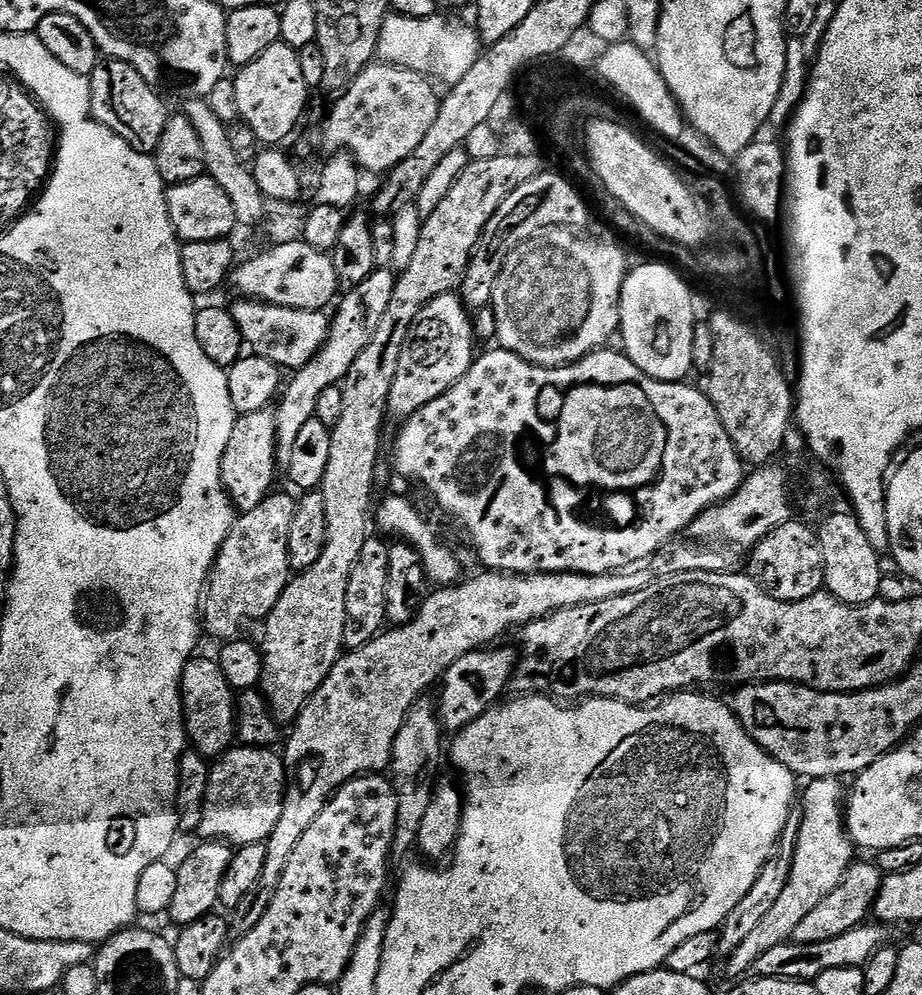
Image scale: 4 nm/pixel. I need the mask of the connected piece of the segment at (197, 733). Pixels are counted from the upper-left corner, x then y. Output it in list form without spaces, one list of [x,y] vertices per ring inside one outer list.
[[[193,658],[188,661],[180,679],[180,701],[184,704],[183,721],[187,739],[201,756],[219,758],[237,743],[237,697],[215,659]]]

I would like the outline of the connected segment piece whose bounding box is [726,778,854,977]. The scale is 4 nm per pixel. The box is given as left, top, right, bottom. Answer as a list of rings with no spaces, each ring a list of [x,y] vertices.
[[[836,778],[813,780],[807,785],[809,788],[805,792],[803,789],[804,816],[802,815],[800,820],[800,834],[794,852],[794,866],[790,872],[790,882],[786,882],[786,890],[782,890],[778,902],[774,902],[770,914],[766,914],[766,918],[762,918],[761,924],[746,936],[746,942],[742,942],[742,946],[738,950],[734,950],[732,956],[727,957],[726,964],[728,964],[730,975],[743,977],[754,966],[754,962],[758,962],[758,958],[762,958],[762,954],[766,954],[766,950],[791,941],[798,922],[802,922],[802,918],[806,918],[806,914],[810,914],[810,910],[814,910],[814,906],[818,906],[818,902],[822,902],[822,898],[826,898],[826,894],[833,892],[848,875],[854,863],[854,857],[852,857],[854,845],[852,839],[848,837],[846,827],[846,788],[840,784],[843,783]]]

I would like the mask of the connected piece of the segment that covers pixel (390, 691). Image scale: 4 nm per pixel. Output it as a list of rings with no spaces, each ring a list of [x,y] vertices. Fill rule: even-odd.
[[[484,570],[481,571],[481,576],[476,576],[473,580],[466,581],[467,579],[465,579],[463,582],[458,582],[453,586],[437,587],[435,591],[425,596],[423,604],[418,609],[418,615],[415,619],[409,621],[408,624],[393,627],[391,629],[393,632],[391,632],[391,630],[385,631],[383,634],[377,636],[376,639],[371,640],[366,646],[345,651],[343,655],[341,655],[338,663],[334,666],[334,670],[326,678],[326,682],[322,682],[320,689],[309,698],[307,706],[303,708],[300,715],[296,717],[294,723],[291,725],[291,728],[293,727],[292,737],[288,740],[288,749],[283,749],[282,752],[282,759],[285,765],[290,769],[290,783],[287,785],[284,796],[282,818],[278,818],[278,826],[274,826],[274,830],[268,835],[266,841],[268,845],[268,854],[266,856],[266,862],[264,863],[264,869],[262,870],[260,885],[240,903],[239,908],[235,909],[234,916],[236,916],[236,921],[234,919],[231,921],[231,931],[233,933],[238,932],[237,934],[245,934],[258,926],[258,922],[262,916],[266,914],[266,910],[276,894],[276,887],[282,882],[282,876],[286,870],[286,866],[290,862],[290,854],[294,854],[294,846],[298,846],[299,840],[302,839],[302,834],[306,834],[306,830],[310,830],[310,826],[314,823],[314,818],[318,818],[318,814],[322,814],[322,810],[328,805],[328,801],[331,800],[344,785],[349,784],[351,780],[355,780],[357,777],[365,774],[383,773],[385,769],[391,765],[394,740],[398,738],[398,732],[402,730],[402,726],[408,721],[408,715],[410,715],[417,705],[421,703],[420,695],[422,695],[436,679],[437,683],[452,664],[458,662],[458,660],[468,652],[474,652],[477,649],[487,649],[489,646],[495,645],[497,643],[495,640],[498,639],[499,636],[506,635],[511,628],[513,628],[513,630],[519,630],[526,624],[532,624],[535,620],[542,620],[547,616],[552,616],[556,612],[562,612],[567,608],[578,608],[580,606],[586,606],[587,604],[597,604],[598,602],[606,602],[608,598],[618,598],[626,594],[645,591],[646,584],[644,584],[644,576],[642,573],[636,571],[640,570],[621,570],[618,572],[610,572],[606,575],[578,574],[577,572],[539,572],[533,576],[522,576],[519,574],[509,574],[507,572]]]

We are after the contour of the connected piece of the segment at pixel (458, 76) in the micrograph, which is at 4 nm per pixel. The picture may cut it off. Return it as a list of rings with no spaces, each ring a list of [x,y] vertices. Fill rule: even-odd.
[[[389,15],[380,32],[379,59],[385,64],[397,64],[406,70],[422,72],[429,78],[441,76],[448,80],[449,85],[466,78],[466,74],[470,74],[476,60],[482,55],[480,33],[475,27],[467,28],[464,24],[451,24],[448,20],[440,19],[419,20]]]

